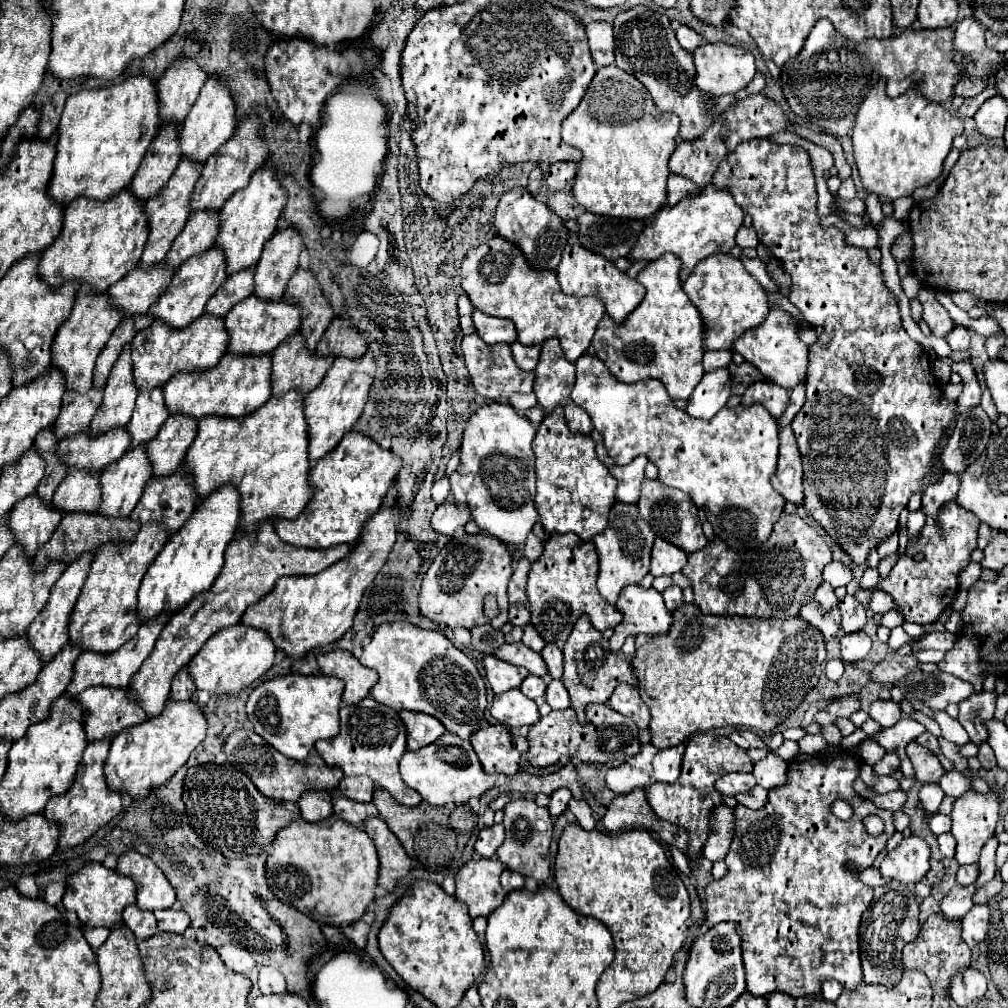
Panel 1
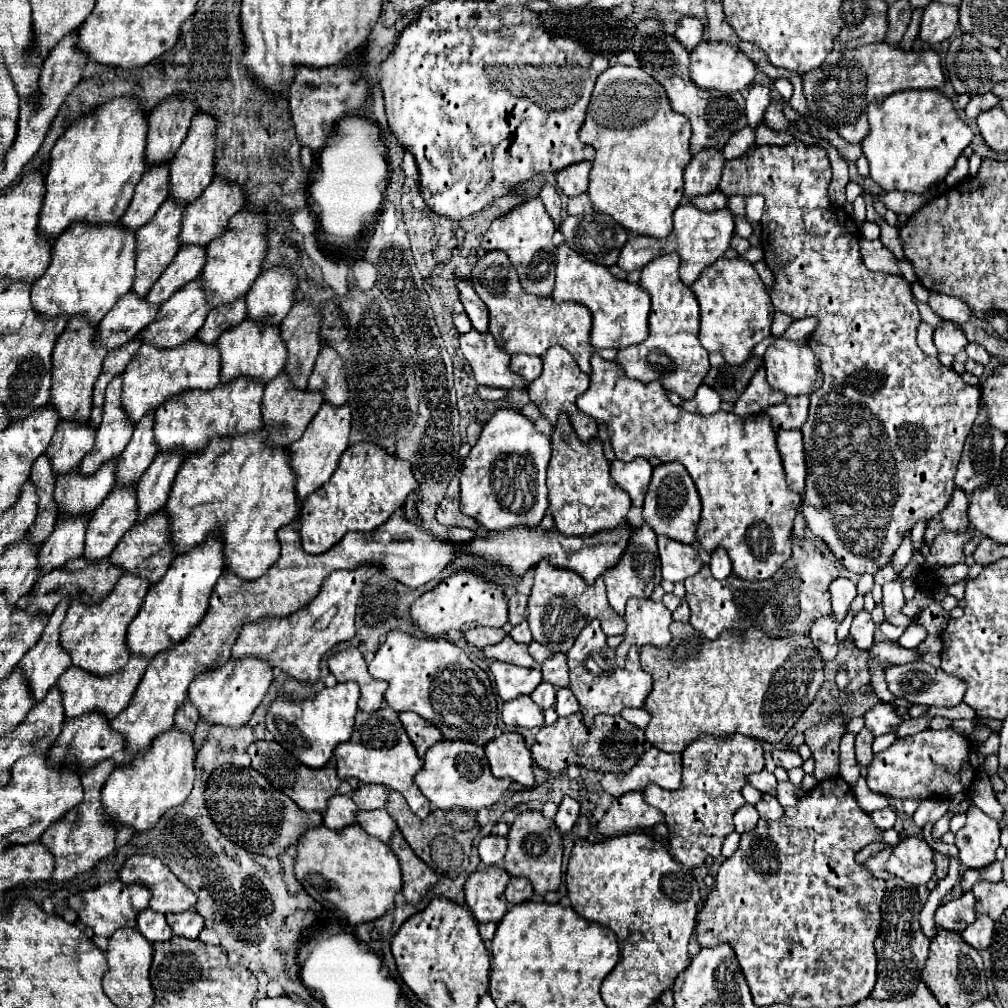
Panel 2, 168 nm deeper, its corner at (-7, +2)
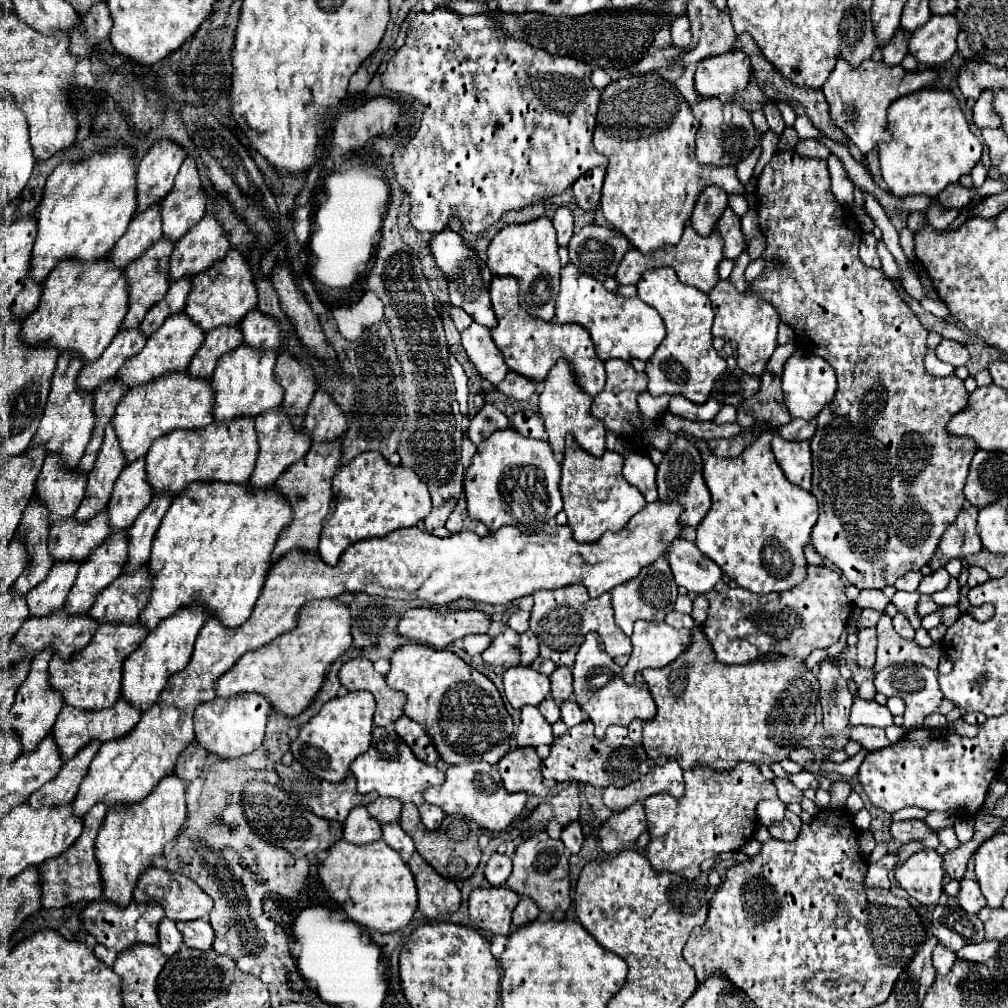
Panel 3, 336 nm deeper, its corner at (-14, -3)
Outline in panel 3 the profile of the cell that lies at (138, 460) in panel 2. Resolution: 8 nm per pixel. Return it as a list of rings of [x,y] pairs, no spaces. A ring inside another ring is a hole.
[[[135,461],[131,469],[123,469],[119,479],[115,481],[115,489],[111,501],[107,505],[109,529],[111,533],[119,533],[129,529],[137,515],[149,507],[151,489],[147,489],[147,473],[143,473],[143,461]]]

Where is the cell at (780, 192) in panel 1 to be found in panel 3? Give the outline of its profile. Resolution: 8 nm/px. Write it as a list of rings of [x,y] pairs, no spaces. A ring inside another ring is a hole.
[[[793,149],[775,153],[773,159],[763,167],[763,171],[757,179],[757,199],[759,199],[759,213],[757,213],[759,225],[761,225],[763,235],[767,237],[767,247],[761,255],[765,261],[765,269],[761,271],[761,275],[757,279],[753,279],[751,291],[757,293],[759,297],[763,297],[767,303],[771,303],[779,311],[781,321],[785,321],[787,325],[791,325],[795,329],[797,343],[803,341],[811,353],[815,353],[831,363],[831,367],[837,373],[837,383],[839,383],[831,405],[827,405],[827,409],[823,409],[823,413],[819,413],[817,433],[811,439],[811,451],[813,451],[813,489],[811,489],[811,493],[819,501],[819,519],[811,533],[811,545],[817,549],[819,555],[823,555],[827,561],[831,561],[835,567],[839,567],[841,573],[847,577],[847,581],[851,585],[855,585],[857,589],[883,589],[887,585],[893,585],[907,571],[919,571],[923,565],[927,565],[931,561],[931,557],[937,551],[937,545],[941,541],[941,535],[957,519],[959,511],[965,505],[963,487],[967,481],[969,463],[977,449],[965,437],[947,437],[947,433],[943,433],[943,429],[945,429],[947,421],[955,413],[959,413],[959,409],[963,409],[963,405],[967,405],[969,393],[965,391],[965,385],[961,379],[957,379],[957,377],[939,379],[925,371],[923,357],[925,357],[925,349],[927,349],[929,331],[919,323],[919,319],[907,307],[907,303],[899,297],[899,293],[895,293],[895,287],[887,279],[887,275],[883,271],[865,267],[861,263],[861,259],[859,259],[859,243],[861,243],[859,223],[857,223],[855,215],[851,213],[851,209],[839,205],[835,195],[831,193],[831,177],[829,177],[825,159],[807,159],[807,157],[797,155]],[[775,259],[783,259],[783,267],[775,267],[775,263],[773,263]]]

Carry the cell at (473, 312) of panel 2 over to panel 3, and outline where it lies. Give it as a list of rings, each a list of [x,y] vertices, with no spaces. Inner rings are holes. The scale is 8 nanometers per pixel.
[[[443,229],[441,233],[433,235],[431,241],[429,241],[429,249],[431,249],[431,255],[433,255],[437,267],[441,269],[441,273],[449,281],[449,303],[457,305],[465,313],[469,313],[473,317],[473,321],[477,321],[481,325],[487,325],[489,329],[495,327],[497,319],[495,319],[491,299],[489,299],[489,285],[491,285],[493,275],[487,269],[485,261],[479,257],[479,253],[473,251],[467,245],[467,241],[451,229]]]

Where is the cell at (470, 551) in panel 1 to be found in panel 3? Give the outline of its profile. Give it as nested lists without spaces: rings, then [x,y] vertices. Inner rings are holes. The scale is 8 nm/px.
[[[411,609],[407,611],[399,625],[397,625],[397,633],[411,639],[411,641],[417,641],[417,643],[423,643],[423,645],[431,645],[435,649],[443,649],[447,647],[449,643],[457,641],[457,639],[463,639],[465,635],[471,635],[471,633],[485,633],[487,627],[491,623],[491,617],[481,613],[481,611],[437,611],[437,609]]]

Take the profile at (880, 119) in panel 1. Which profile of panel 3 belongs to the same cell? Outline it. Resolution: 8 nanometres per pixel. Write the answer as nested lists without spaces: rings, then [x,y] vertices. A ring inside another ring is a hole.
[[[923,89],[899,97],[889,107],[891,141],[879,143],[881,173],[895,197],[907,195],[939,195],[947,185],[957,183],[961,175],[971,173],[979,163],[983,145],[971,133],[969,123],[951,91]]]

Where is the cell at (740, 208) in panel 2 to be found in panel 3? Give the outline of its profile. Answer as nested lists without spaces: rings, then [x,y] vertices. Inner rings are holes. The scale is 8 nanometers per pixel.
[[[661,75],[617,79],[601,91],[597,127],[593,135],[595,149],[601,155],[607,155],[609,159],[601,197],[601,211],[605,219],[617,231],[621,231],[641,253],[651,253],[661,245],[675,245],[681,239],[683,229],[693,215],[693,207],[707,185],[717,185],[725,193],[745,193],[735,175],[735,169],[711,169],[711,165],[697,163],[697,129],[699,121],[693,117],[689,103],[677,91],[675,83],[665,81]]]

